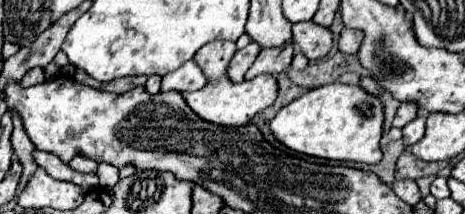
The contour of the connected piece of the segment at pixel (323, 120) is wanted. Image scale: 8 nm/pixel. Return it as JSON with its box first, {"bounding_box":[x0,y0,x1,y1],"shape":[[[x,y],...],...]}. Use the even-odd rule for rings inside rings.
{"bounding_box":[270,85,384,163],"shape":[[[320,85],[282,107],[270,121],[276,139],[286,147],[322,159],[378,163],[382,159],[380,139],[384,135],[384,103],[360,85]]]}

